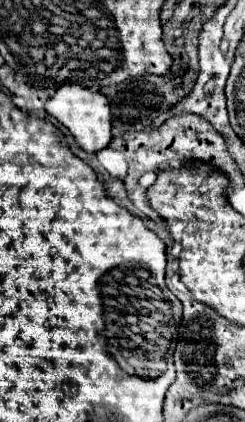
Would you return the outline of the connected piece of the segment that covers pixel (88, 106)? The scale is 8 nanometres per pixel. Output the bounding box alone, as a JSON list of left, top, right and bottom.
[45,84,111,152]

